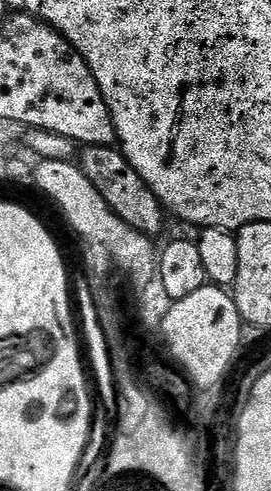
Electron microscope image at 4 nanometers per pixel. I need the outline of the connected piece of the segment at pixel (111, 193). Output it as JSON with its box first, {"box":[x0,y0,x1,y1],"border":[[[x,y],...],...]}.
{"box":[79,146,167,237],"border":[[[86,146],[82,150],[79,165],[87,179],[95,185],[97,191],[108,203],[108,207],[120,219],[147,236],[157,237],[165,225],[165,217],[167,218],[164,205],[147,187],[142,176],[131,167],[130,161],[126,159],[123,152],[114,146]]]}

